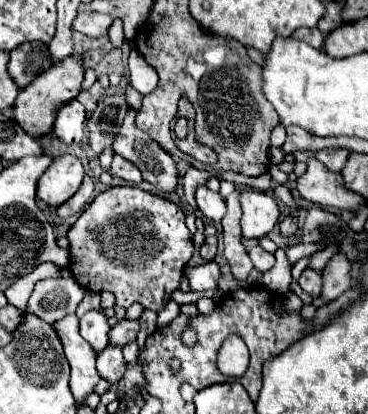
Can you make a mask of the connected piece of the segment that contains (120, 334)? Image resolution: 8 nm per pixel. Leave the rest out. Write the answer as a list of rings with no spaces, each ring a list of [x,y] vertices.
[[[123,319],[115,327],[111,327],[111,331],[109,331],[109,345],[123,347],[125,343],[135,341],[137,331],[139,331],[139,321],[127,321],[127,319]]]

